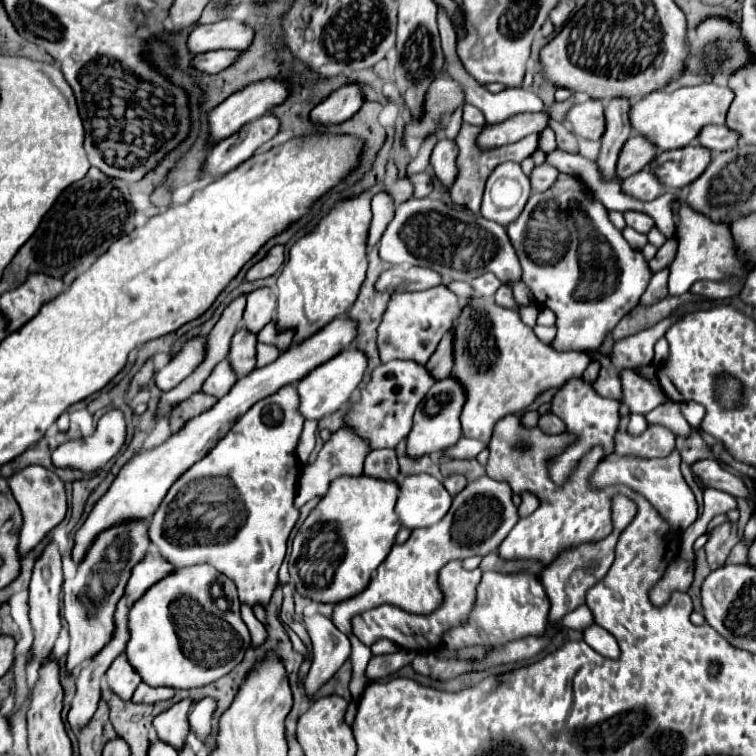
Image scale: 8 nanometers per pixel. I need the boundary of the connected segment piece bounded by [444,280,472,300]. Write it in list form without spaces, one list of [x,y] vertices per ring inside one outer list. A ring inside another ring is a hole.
[[[452,280],[452,282],[444,282],[444,284],[448,284],[448,290],[452,290],[460,300],[466,300],[472,296],[472,286],[466,282],[454,282]]]

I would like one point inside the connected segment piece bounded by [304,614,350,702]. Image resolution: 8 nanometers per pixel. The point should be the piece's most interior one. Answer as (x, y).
(330, 648)

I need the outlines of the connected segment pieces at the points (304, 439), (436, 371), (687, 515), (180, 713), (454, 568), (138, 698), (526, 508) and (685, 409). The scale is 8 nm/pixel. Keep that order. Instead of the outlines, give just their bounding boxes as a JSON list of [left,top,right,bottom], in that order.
[[296,420,318,464],[426,332,454,380],[594,452,698,530],[154,700,192,748],[352,560,480,648],[132,684,176,704],[518,494,538,518],[680,402,706,428]]

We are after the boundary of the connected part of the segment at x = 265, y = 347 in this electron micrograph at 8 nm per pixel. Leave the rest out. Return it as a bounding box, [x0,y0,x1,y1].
[256,344,280,368]

